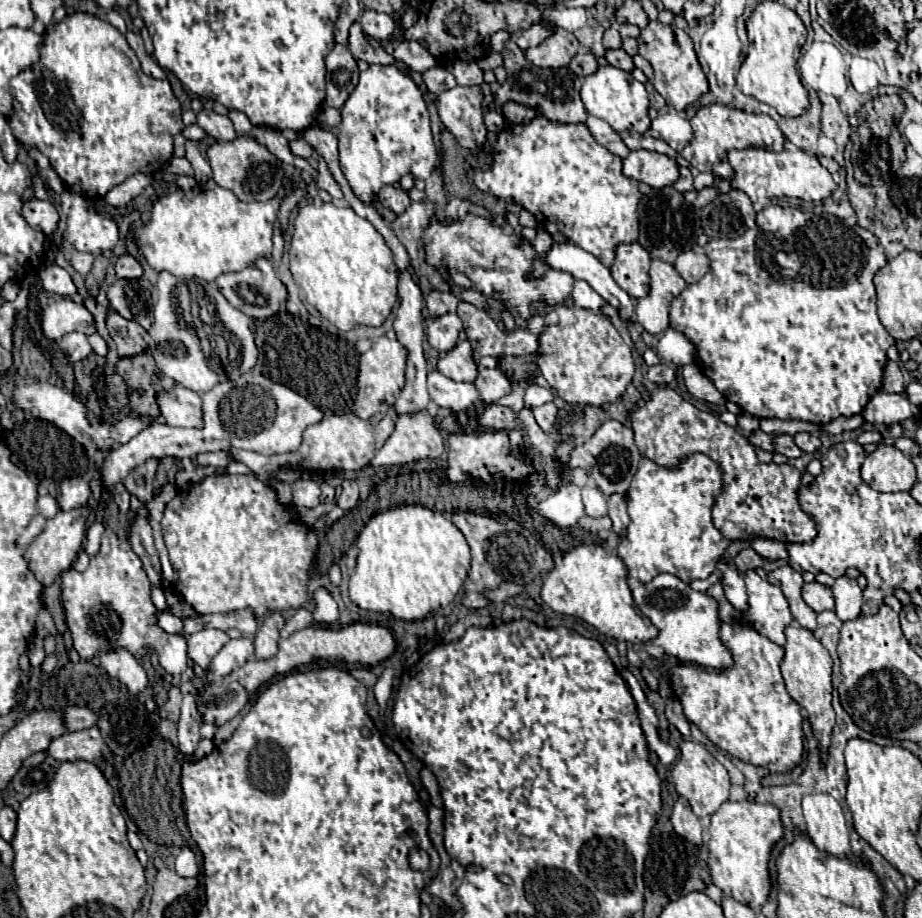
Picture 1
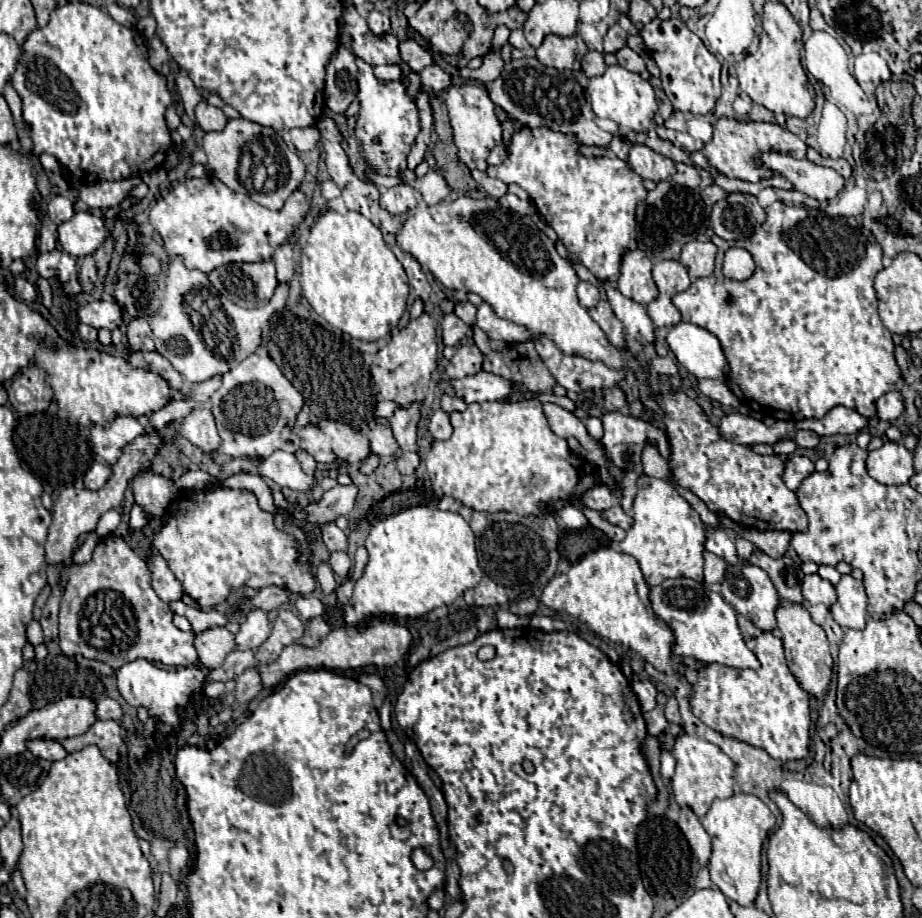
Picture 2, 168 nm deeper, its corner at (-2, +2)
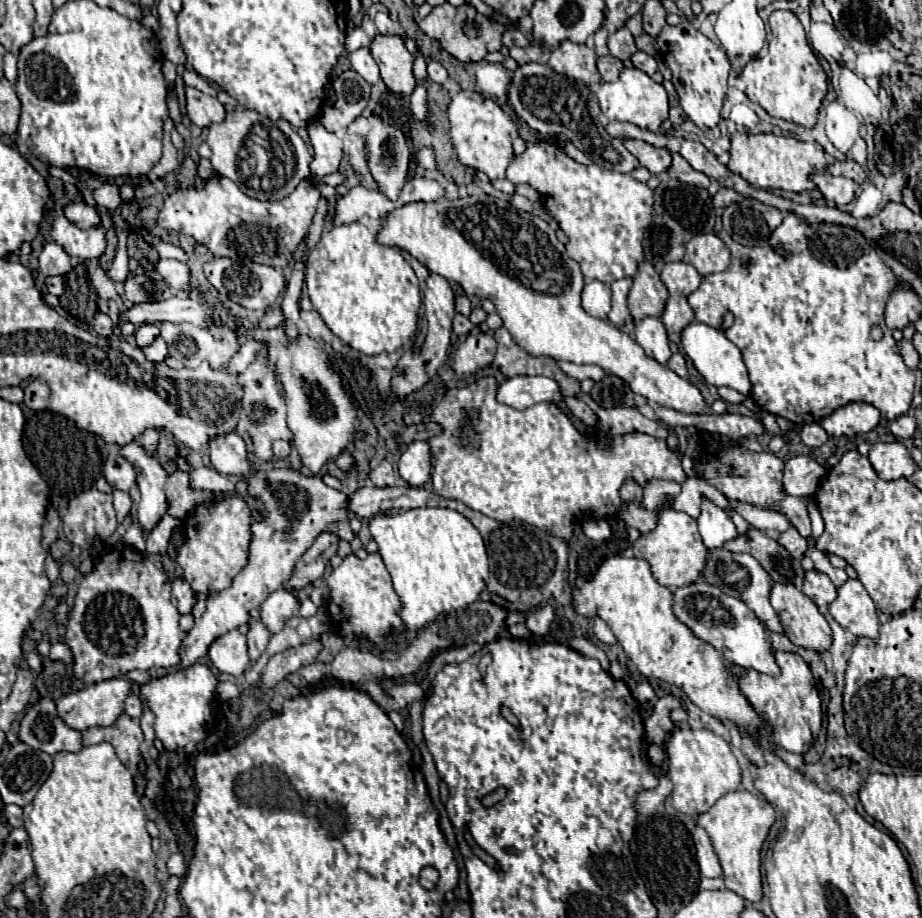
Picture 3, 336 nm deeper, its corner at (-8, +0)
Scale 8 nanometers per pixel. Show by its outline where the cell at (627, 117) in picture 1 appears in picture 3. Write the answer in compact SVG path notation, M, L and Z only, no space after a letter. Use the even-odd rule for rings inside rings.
M624 69L620 73L618 81L602 83L596 97L600 101L602 113L610 121L628 121L632 125L638 125L640 129L648 129L648 131L656 133L660 129L662 121L668 119L668 93L666 93L666 89L660 83L652 81L640 69Z

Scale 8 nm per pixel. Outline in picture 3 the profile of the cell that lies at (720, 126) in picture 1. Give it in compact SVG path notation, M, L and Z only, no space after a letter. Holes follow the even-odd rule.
M734 133L730 147L730 161L728 169L750 185L762 189L782 189L794 193L808 193L816 189L810 175L812 173L828 173L828 163L824 159L824 149L816 141L798 141L794 137L778 137L774 133L768 135L748 135L748 133Z

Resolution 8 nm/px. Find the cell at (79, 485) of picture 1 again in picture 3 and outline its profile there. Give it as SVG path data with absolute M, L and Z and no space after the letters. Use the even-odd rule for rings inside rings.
M110 453L110 457L104 463L104 477L114 489L130 491L130 487L136 483L136 469L126 461L126 457L118 453Z

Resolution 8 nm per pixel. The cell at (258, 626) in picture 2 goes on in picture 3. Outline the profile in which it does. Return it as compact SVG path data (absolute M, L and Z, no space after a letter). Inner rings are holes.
M280 587L260 605L262 621L270 629L270 633L278 633L278 631L282 631L286 619L294 617L298 607L300 607L300 603L298 603L296 591L288 589L288 587Z

